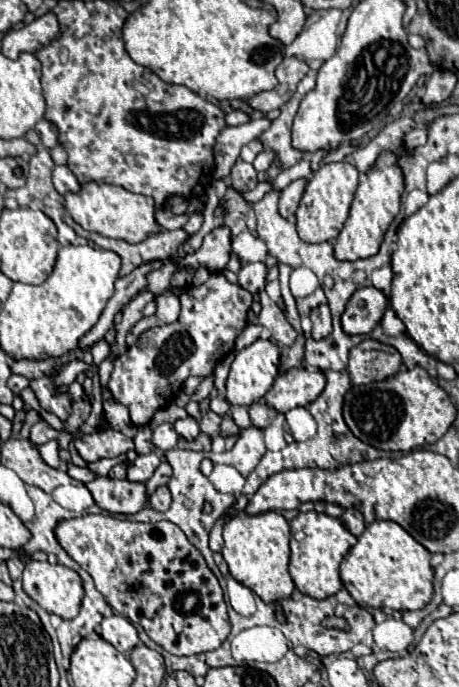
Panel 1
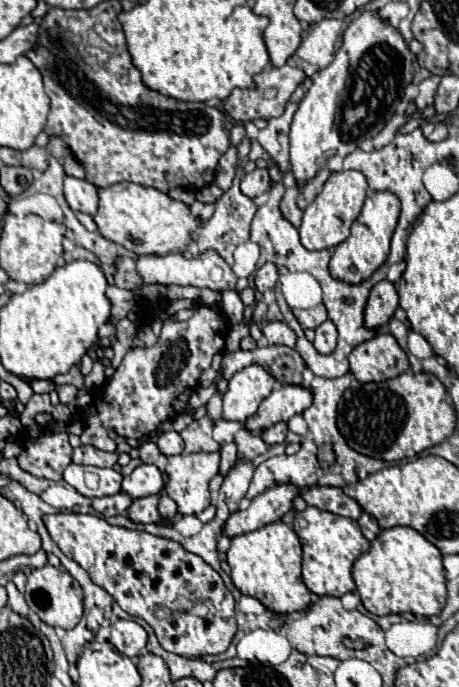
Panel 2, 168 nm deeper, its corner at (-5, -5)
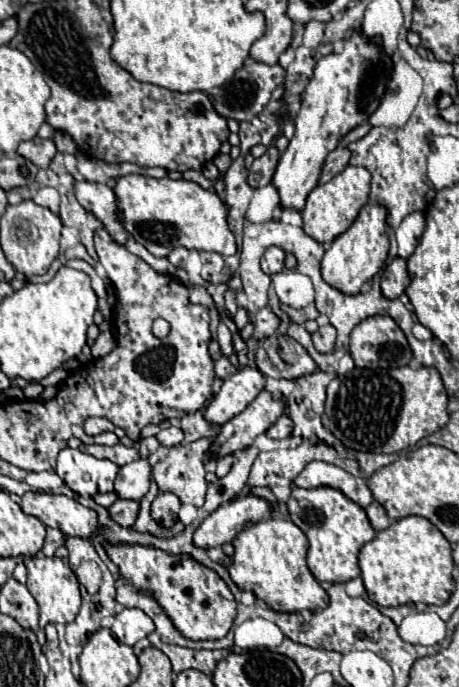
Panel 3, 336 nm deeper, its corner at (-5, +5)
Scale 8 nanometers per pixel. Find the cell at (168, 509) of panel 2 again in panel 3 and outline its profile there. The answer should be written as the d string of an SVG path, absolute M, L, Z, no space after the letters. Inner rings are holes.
M160 492L152 502L152 518L162 526L172 526L176 522L178 508L180 508L180 500L174 494Z

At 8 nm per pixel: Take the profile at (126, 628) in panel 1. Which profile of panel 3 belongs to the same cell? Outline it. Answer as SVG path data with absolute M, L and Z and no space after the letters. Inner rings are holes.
M124 608L120 614L116 614L112 630L120 634L124 644L134 646L138 640L146 638L154 630L154 622L138 608Z

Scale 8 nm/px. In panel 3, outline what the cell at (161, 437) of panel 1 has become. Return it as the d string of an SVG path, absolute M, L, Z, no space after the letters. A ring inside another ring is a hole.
M172 424L172 426L166 426L164 430L160 430L156 434L156 438L158 438L158 442L162 446L168 446L170 448L170 446L176 446L176 444L180 444L184 440L184 432L176 424Z

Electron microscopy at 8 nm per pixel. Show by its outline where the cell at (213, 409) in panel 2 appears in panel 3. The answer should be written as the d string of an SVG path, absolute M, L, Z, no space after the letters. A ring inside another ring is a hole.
M222 356L218 362L216 362L216 366L214 366L214 372L216 372L216 378L220 378L220 380L224 380L228 374L232 374L234 372L234 366Z

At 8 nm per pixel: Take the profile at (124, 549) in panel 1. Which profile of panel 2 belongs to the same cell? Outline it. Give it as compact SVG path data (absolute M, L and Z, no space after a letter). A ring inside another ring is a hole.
M56 512L44 514L42 520L68 558L88 570L92 580L102 584L122 610L144 618L154 628L164 650L194 658L220 654L230 646L236 634L234 598L220 574L204 560L172 540L110 526L94 514Z

